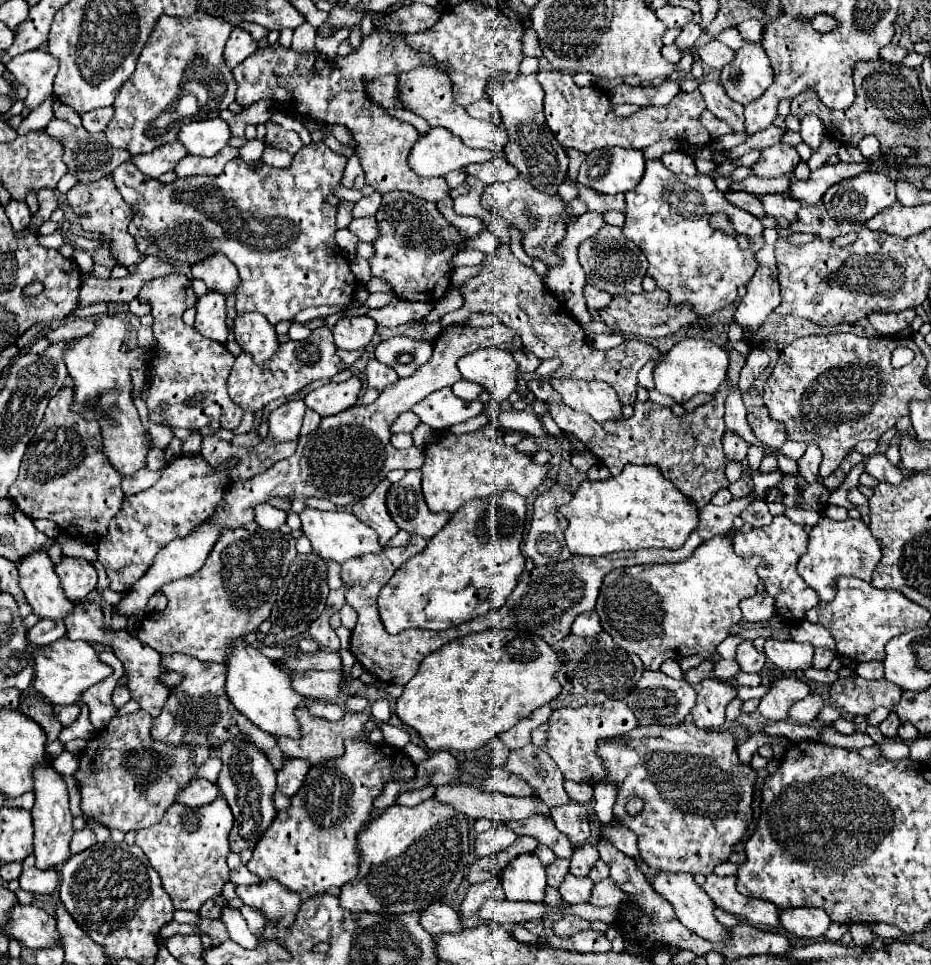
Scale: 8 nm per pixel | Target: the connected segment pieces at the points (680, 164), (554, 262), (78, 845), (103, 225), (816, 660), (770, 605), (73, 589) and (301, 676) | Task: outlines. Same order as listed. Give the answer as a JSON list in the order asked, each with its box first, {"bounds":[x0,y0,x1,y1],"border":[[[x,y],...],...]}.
[{"bounds":[661,151,697,177],"border":[[[681,151],[665,153],[665,155],[661,157],[661,161],[663,161],[663,165],[665,165],[669,171],[673,171],[673,173],[685,173],[685,175],[689,175],[689,177],[697,175],[695,161],[693,161],[689,155],[681,153]]]},{"bounds":[481,177,575,267],"border":[[[519,177],[513,183],[487,185],[481,195],[481,205],[523,233],[523,249],[531,259],[539,259],[547,267],[561,265],[561,257],[555,253],[555,247],[563,241],[565,229],[569,221],[575,221],[575,215],[567,213],[567,203],[559,195],[541,193],[529,181]]]},{"bounds":[71,827,97,853],"border":[[[85,827],[85,829],[79,829],[73,833],[73,839],[71,839],[71,853],[81,853],[89,847],[93,847],[97,843],[95,839],[95,833],[91,827]]]},{"bounds":[67,175,145,267],"border":[[[107,175],[105,179],[99,179],[97,183],[87,183],[87,185],[77,183],[67,193],[67,203],[73,207],[75,215],[79,217],[81,229],[87,235],[107,243],[107,247],[111,251],[111,257],[115,259],[117,265],[131,267],[131,265],[137,265],[141,259],[145,259],[145,253],[141,253],[137,249],[133,235],[129,235],[129,231],[127,231],[129,223],[133,221],[133,209],[123,201],[121,193],[117,191],[117,187],[113,183],[113,177]]]},{"bounds":[813,649,835,669],"border":[[[815,649],[815,657],[813,657],[813,669],[827,669],[829,663],[833,661],[835,653],[829,649]]]},{"bounds":[741,593,775,623],"border":[[[755,593],[753,597],[747,597],[741,601],[743,619],[749,623],[765,621],[775,615],[775,599],[767,593]]]},{"bounds":[55,557,97,601],"border":[[[67,557],[55,565],[55,573],[61,579],[61,587],[69,601],[83,601],[97,583],[97,573],[95,567],[81,557]]]},{"bounds":[289,671,341,701],"border":[[[301,671],[289,675],[293,689],[307,699],[333,701],[341,693],[341,671]]]}]

